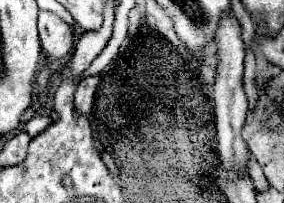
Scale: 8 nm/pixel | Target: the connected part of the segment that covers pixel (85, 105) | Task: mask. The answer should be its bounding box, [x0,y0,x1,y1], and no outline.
[74,75,100,115]

